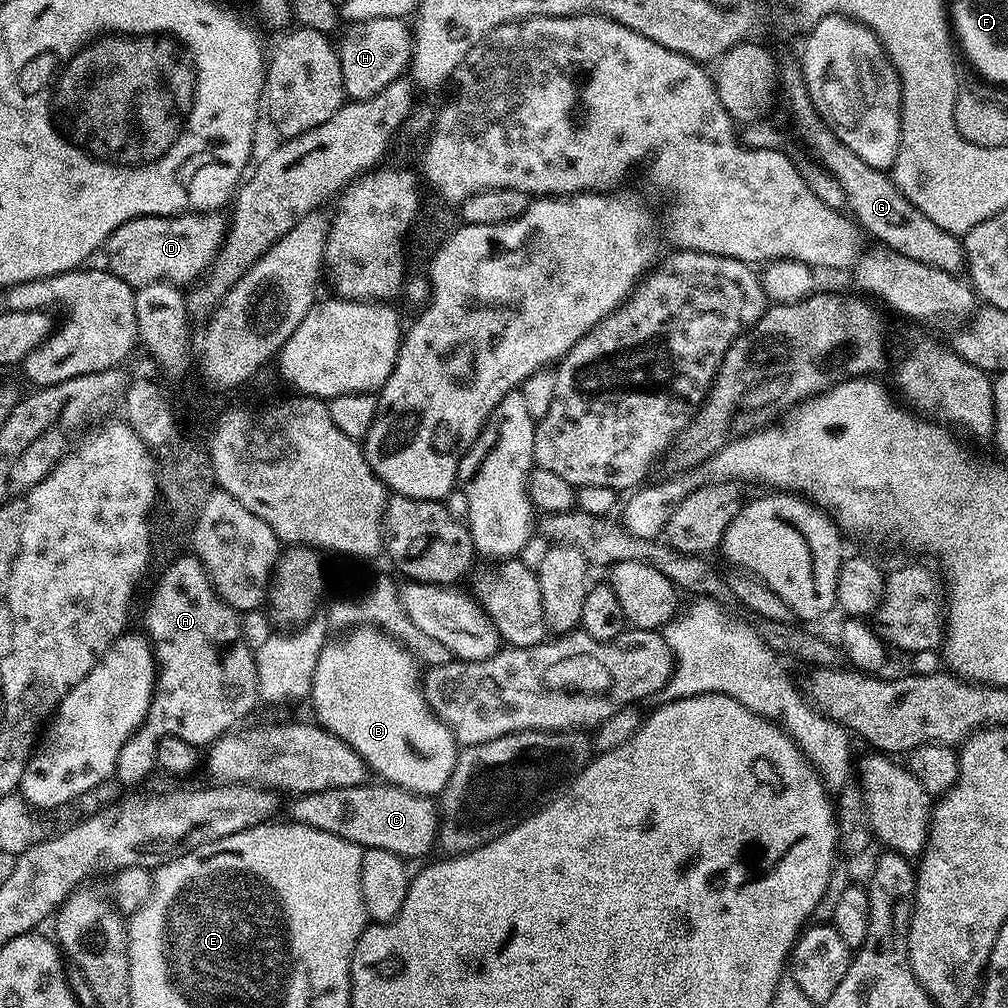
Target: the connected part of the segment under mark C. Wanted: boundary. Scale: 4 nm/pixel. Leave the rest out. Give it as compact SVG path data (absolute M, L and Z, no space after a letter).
M365 782L353 788L331 788L295 797L287 819L294 824L314 826L338 838L347 838L361 848L381 848L405 858L424 856L438 840L440 814L435 799L415 796L404 788L383 782Z

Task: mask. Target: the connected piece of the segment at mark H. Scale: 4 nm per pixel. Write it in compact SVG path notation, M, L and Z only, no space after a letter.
M370 18L347 25L344 37L338 40L342 82L344 91L351 99L374 98L378 90L390 86L390 82L401 79L412 62L414 32L401 18Z

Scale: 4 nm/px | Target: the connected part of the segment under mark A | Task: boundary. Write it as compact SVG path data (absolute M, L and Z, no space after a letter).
M185 554L161 574L144 608L144 628L156 654L156 693L152 695L152 705L146 718L126 746L122 746L122 754L118 754L114 776L124 784L140 784L151 774L152 768L154 772L158 742L162 738L173 736L189 742L201 740L204 746L211 745L213 740L219 740L224 733L233 731L239 725L236 724L239 720L246 719L255 710L256 700L260 696L256 657L247 644L241 613L217 594L208 571L195 556Z

